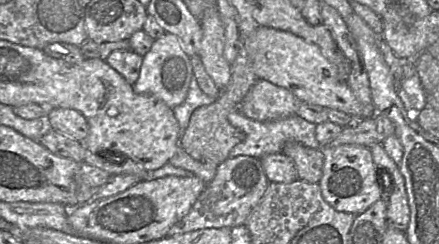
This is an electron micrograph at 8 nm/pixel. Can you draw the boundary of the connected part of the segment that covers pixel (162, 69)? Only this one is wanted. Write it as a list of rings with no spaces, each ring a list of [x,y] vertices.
[[[165,33],[154,41],[149,52],[143,56],[139,77],[132,86],[135,93],[153,95],[173,109],[185,101],[193,78],[190,56],[183,50],[179,38]]]

